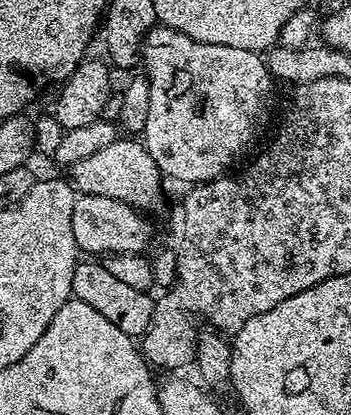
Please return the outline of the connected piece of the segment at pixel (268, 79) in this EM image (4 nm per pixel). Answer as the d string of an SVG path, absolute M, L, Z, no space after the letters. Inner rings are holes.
M160 23L154 24L143 42L143 70L150 85L150 107L143 132L145 150L155 159L159 171L166 178L200 183L226 176L233 160L248 147L257 133L261 105L269 101L275 78L265 65L261 53L243 47L227 47L219 43L199 43Z

